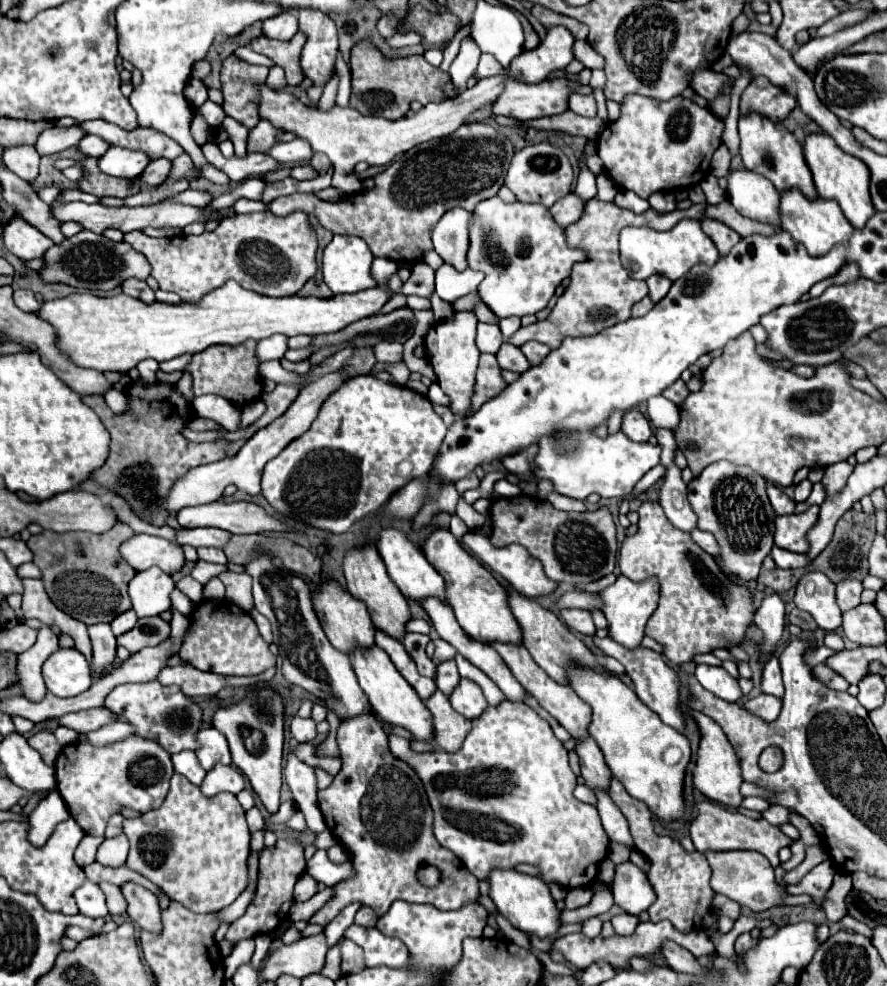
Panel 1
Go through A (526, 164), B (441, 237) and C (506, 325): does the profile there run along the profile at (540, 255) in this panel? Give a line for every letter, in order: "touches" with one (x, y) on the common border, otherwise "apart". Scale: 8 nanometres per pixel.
A: touches (533, 203)
B: touches (469, 239)
C: touches (508, 316)

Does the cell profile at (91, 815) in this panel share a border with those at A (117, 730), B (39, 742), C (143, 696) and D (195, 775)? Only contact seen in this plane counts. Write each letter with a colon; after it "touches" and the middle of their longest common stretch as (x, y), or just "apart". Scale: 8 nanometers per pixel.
A: touches (105, 744)
B: touches (56, 756)
C: touches (154, 742)
D: touches (171, 762)

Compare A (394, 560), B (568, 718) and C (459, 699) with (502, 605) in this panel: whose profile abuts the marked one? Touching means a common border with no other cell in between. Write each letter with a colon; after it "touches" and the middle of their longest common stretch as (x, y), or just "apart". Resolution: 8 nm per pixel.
A: touches (436, 571)
B: touches (507, 643)
C: apart

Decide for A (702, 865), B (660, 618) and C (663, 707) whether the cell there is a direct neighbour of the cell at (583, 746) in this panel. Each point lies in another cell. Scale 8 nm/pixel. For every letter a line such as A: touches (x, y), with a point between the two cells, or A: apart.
A: touches (610, 784)
B: apart
C: apart

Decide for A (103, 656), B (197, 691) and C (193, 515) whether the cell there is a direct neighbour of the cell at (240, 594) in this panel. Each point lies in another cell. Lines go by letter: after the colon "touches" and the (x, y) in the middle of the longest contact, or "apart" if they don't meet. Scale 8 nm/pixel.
A: apart
B: apart
C: apart

